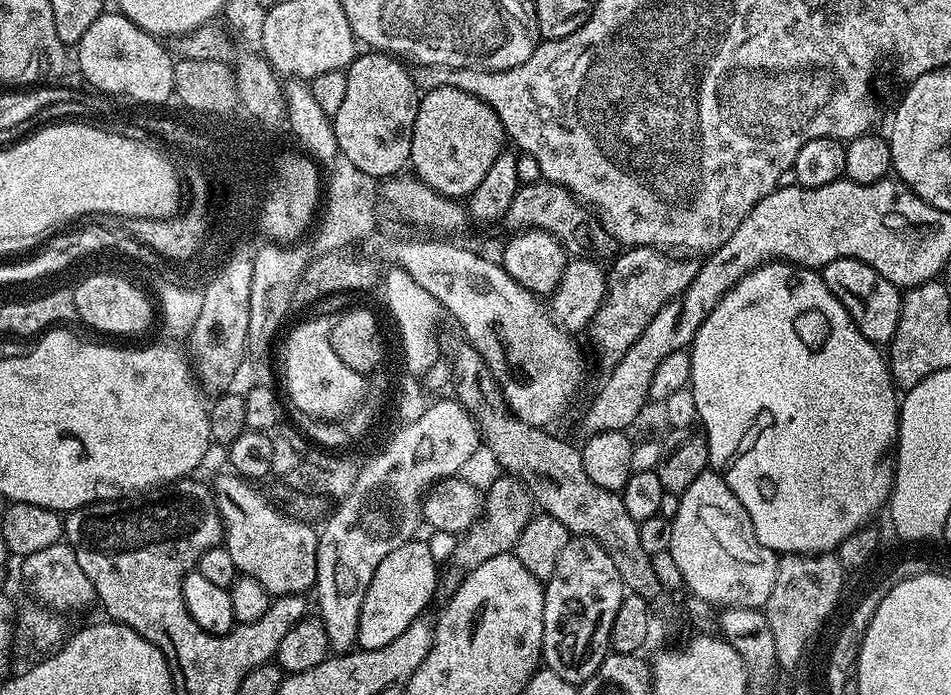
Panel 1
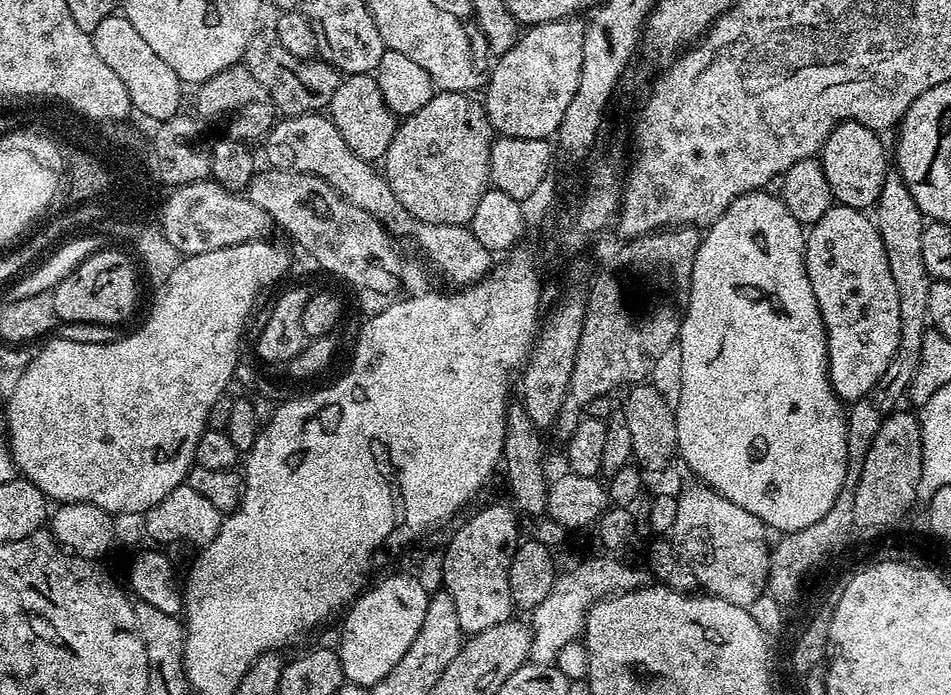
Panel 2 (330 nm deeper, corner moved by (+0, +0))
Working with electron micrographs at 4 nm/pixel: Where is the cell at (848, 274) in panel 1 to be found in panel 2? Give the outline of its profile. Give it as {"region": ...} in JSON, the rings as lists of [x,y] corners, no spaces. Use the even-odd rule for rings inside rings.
{"region":[[[836,204],[818,222],[811,225],[806,232],[806,243],[804,246],[804,265],[810,278],[810,286],[814,290],[814,298],[818,302],[820,317],[824,323],[824,331],[828,333],[828,376],[832,379],[832,389],[841,401],[851,402],[862,398],[882,378],[886,366],[890,366],[890,358],[894,358],[894,350],[898,350],[898,338],[900,337],[900,315],[898,314],[898,290],[894,290],[894,278],[890,274],[890,266],[886,262],[886,250],[876,228],[873,217],[865,214],[858,208],[847,208],[845,204]]]}

